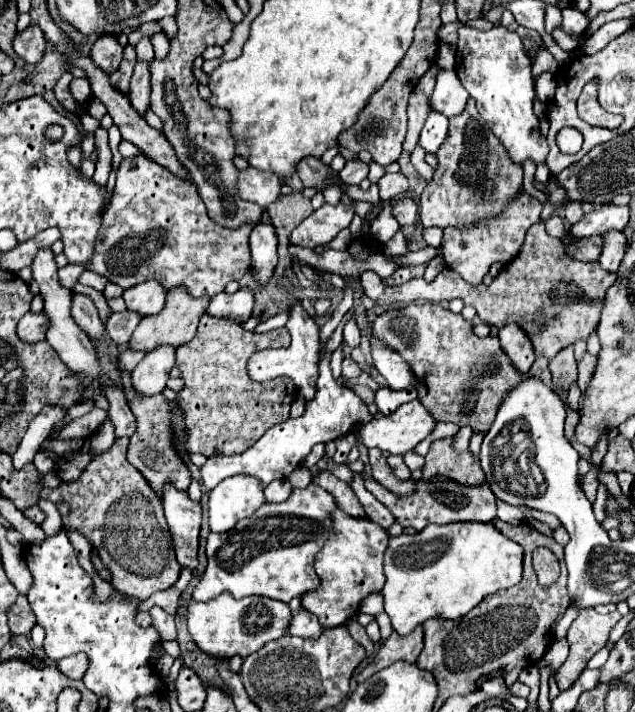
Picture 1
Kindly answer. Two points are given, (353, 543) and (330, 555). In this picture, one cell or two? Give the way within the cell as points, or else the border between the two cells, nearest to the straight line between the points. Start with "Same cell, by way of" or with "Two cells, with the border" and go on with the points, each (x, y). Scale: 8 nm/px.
Same cell, by way of (342, 556)

